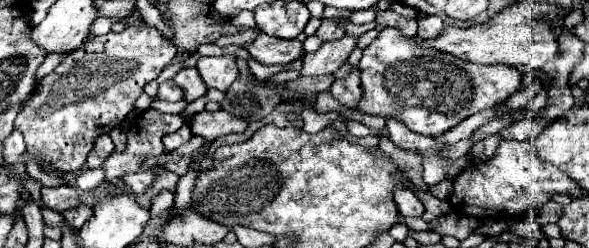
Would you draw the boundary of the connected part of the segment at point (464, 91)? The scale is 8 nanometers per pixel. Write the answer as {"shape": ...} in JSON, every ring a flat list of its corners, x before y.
{"shape":[[384,29,366,49,360,59,362,67,362,87,364,87,364,99,360,101,360,111,380,117,396,117,400,119,410,131,416,131,420,135,440,135,454,125,462,123,466,117,492,109,500,103,504,103,512,93,516,93,522,85,522,73,516,67,508,65,476,65,462,59,454,59,454,55,424,49,416,45,412,37,404,37,398,29]]}

